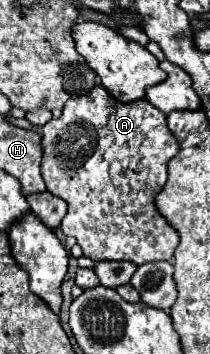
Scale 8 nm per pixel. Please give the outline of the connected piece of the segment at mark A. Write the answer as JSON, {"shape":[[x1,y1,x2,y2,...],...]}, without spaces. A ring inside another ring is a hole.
{"shape":[[95,86,83,98,71,98,63,106,59,118,51,118,43,126,41,136,43,160,41,172,47,190,69,204,69,212,61,222,65,236,75,236,83,248,83,256,103,260,125,260,135,266,157,260,171,260,179,244,179,234,165,222,155,208,155,196,167,182,167,162,179,152,179,144,167,128,165,114,151,106,147,100,131,104,115,102,103,86]]}

